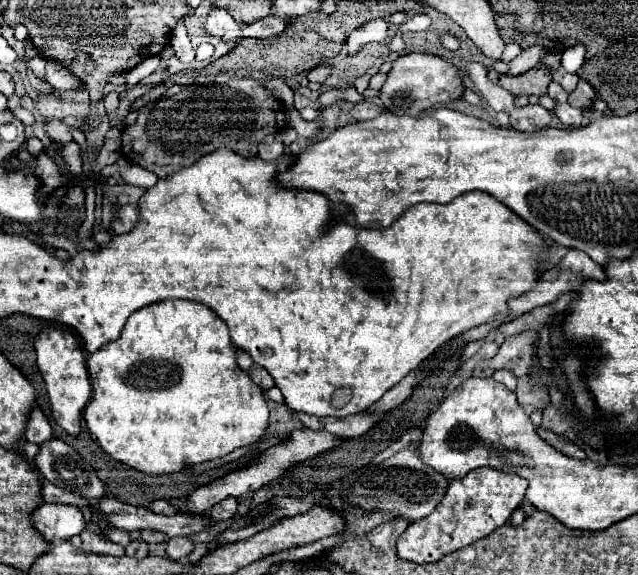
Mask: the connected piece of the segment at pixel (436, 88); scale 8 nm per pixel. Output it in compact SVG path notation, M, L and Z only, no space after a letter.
M408 53L394 59L394 67L388 71L386 83L380 89L380 101L386 105L386 109L396 111L396 115L420 115L426 109L432 109L436 103L460 99L462 91L462 73L456 71L452 63L430 53Z

